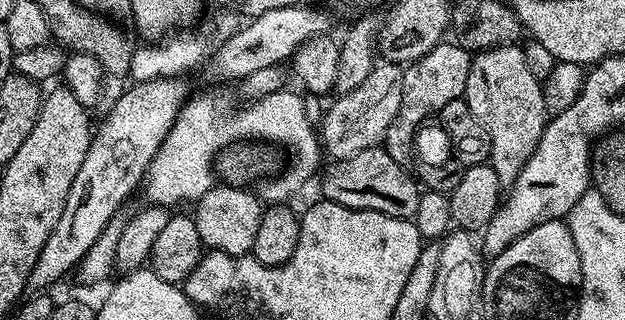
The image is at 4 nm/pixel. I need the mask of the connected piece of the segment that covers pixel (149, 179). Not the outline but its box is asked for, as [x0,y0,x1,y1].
[142,89,321,209]

